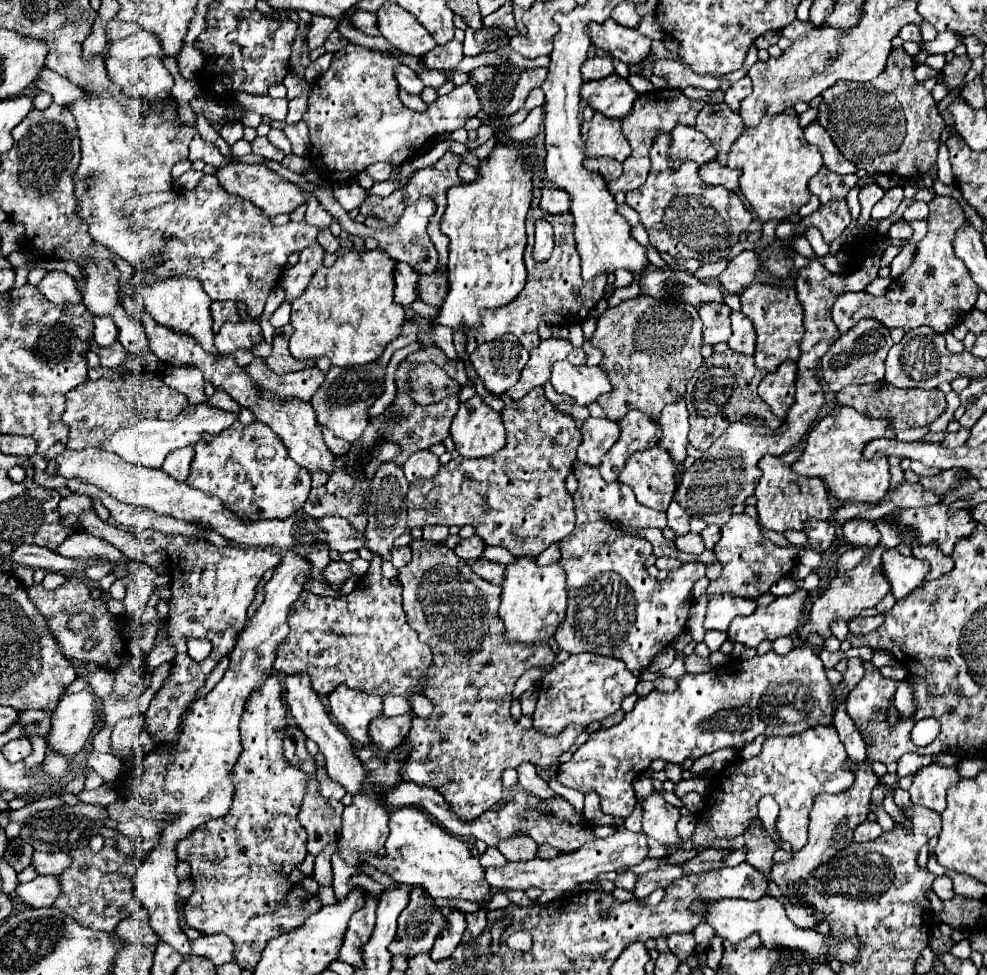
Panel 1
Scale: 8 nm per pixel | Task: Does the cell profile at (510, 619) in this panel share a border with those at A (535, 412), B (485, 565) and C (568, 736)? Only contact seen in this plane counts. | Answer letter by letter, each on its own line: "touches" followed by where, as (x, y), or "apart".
A: touches (525, 556)
B: touches (504, 575)
C: touches (503, 627)

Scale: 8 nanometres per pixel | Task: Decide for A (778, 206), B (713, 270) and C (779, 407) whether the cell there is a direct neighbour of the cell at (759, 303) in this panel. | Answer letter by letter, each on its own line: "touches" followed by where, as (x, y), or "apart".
A: apart
B: apart
C: touches (780, 363)

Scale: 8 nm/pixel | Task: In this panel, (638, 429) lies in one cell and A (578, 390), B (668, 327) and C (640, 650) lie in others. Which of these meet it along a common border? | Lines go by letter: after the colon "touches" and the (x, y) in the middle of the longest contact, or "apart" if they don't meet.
A: apart
B: touches (638, 410)
C: touches (605, 478)

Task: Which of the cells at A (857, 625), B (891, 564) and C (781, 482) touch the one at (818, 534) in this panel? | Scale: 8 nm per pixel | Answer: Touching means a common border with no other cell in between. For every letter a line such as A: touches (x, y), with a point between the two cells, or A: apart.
A: apart
B: apart
C: touches (816, 519)

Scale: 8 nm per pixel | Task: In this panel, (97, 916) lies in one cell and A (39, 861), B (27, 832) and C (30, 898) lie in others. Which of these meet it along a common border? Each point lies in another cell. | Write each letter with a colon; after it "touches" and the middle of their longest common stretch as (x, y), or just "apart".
A: touches (68, 865)
B: touches (77, 847)
C: touches (59, 890)

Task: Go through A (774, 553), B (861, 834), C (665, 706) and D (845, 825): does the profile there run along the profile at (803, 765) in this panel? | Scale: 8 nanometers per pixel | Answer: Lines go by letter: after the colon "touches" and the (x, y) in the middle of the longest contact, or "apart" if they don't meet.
A: apart
B: apart
C: touches (801, 732)
D: touches (826, 793)

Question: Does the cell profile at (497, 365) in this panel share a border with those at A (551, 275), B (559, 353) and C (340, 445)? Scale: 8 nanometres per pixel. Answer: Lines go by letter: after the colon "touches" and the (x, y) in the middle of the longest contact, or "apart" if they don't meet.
A: touches (499, 336)
B: touches (520, 373)
C: apart

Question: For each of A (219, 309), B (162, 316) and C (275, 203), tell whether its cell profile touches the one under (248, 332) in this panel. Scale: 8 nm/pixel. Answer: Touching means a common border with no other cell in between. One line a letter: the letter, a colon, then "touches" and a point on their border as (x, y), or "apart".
A: touches (229, 322)
B: touches (214, 344)
C: apart

